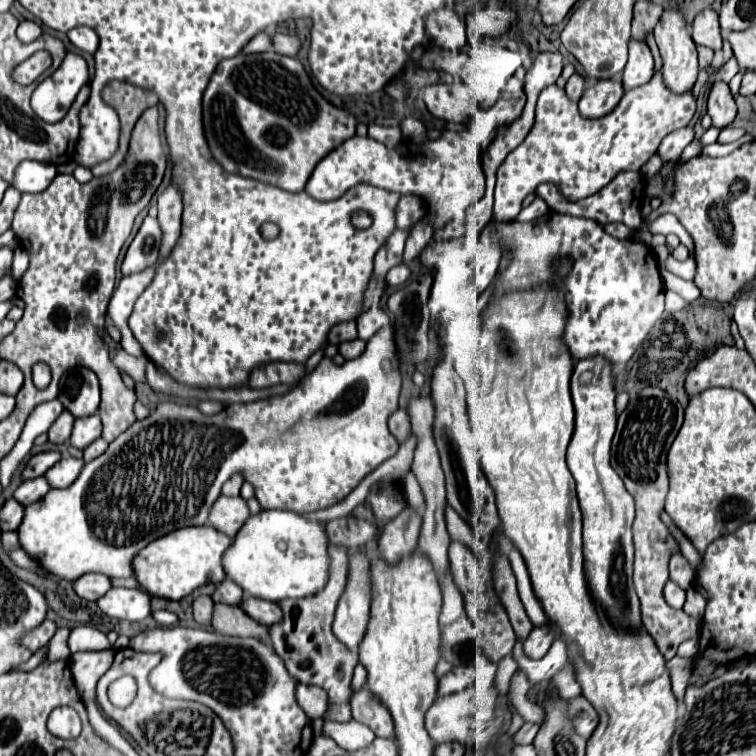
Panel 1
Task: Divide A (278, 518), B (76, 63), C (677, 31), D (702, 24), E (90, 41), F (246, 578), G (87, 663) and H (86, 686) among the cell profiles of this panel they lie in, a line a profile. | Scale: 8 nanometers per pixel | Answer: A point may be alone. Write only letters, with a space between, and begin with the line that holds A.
A F
B
C
D
E
G H

